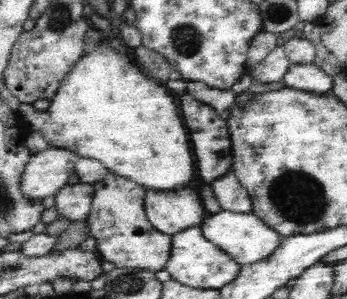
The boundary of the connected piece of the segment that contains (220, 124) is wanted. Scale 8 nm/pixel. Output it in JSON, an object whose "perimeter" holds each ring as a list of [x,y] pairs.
{"perimeter":[[[189,94],[181,96],[181,107],[179,109],[181,109],[183,122],[189,132],[189,140],[195,155],[199,180],[212,184],[215,180],[227,175],[227,173],[233,172],[233,145],[226,119],[217,114],[213,107],[198,101],[196,97]]]}

